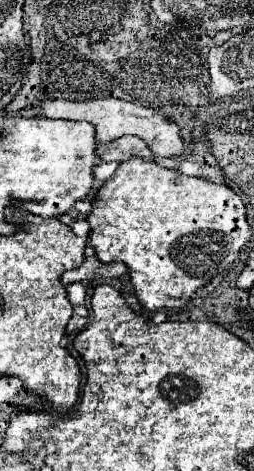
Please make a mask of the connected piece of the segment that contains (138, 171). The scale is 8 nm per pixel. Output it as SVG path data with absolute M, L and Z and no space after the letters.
M130 159L118 165L118 169L114 171L114 175L100 187L94 203L92 203L92 213L88 215L88 225L90 225L90 245L96 251L96 257L102 263L112 263L112 261L122 261L128 267L132 285L136 289L136 297L140 301L140 305L144 305L150 311L158 311L158 309L176 309L186 305L186 301L192 297L192 293L202 287L204 283L208 283L212 279L212 275L216 275L216 271L220 271L222 267L222 183L210 183L206 179L200 177L188 177L182 175L174 169L166 169L160 167L154 161L144 161L144 159Z

